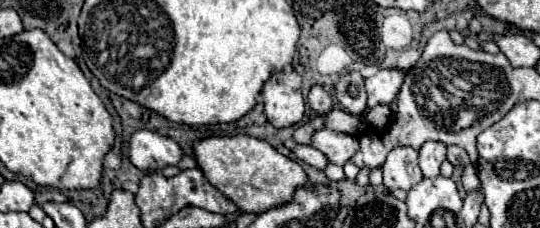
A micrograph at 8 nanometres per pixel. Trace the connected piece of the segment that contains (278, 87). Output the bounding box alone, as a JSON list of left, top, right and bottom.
[261,69,305,127]

